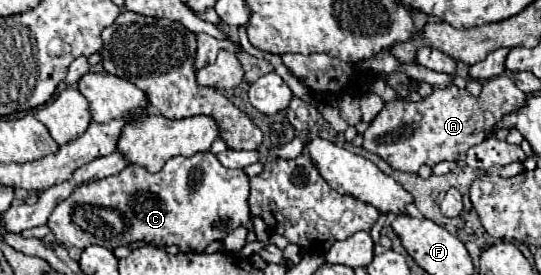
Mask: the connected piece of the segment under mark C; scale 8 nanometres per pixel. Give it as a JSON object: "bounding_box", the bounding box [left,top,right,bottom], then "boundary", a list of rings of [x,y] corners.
{"bounding_box":[48,152,250,252],"boundary":[[[212,152],[190,158],[176,156],[156,174],[130,164],[116,176],[78,186],[70,198],[54,208],[48,228],[66,248],[84,250],[90,244],[118,248],[128,246],[128,242],[148,240],[202,252],[210,242],[224,240],[234,228],[250,222],[248,192],[248,176],[242,170],[224,168]]]}

